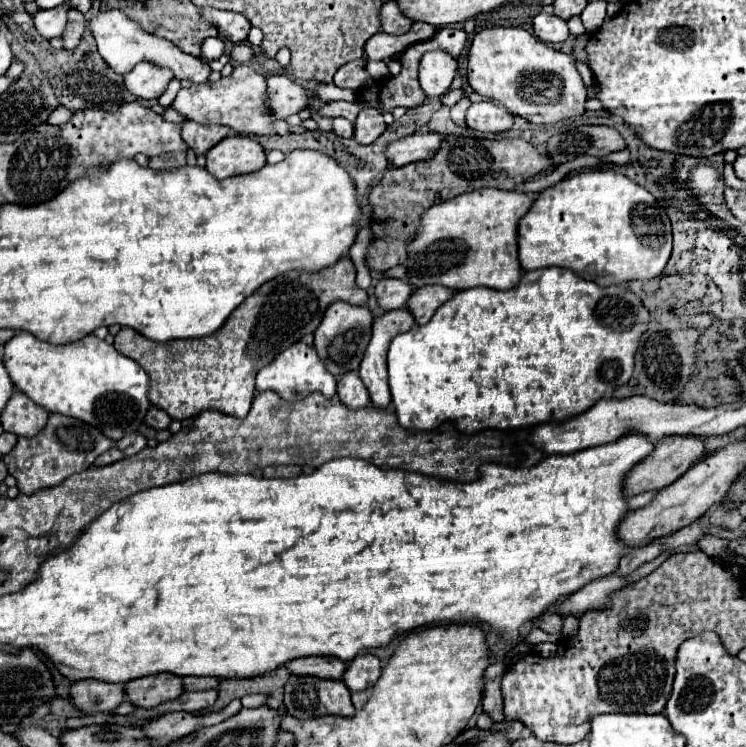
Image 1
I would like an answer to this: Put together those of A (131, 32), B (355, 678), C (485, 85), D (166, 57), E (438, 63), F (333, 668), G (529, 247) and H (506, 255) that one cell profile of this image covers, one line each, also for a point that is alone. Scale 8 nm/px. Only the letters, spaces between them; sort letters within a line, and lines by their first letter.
A D
B
C
E
F
G
H

